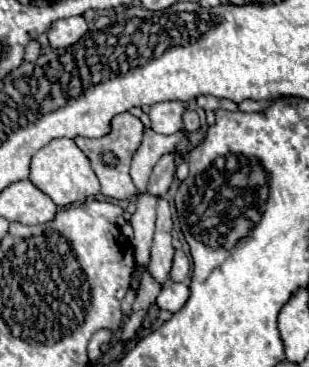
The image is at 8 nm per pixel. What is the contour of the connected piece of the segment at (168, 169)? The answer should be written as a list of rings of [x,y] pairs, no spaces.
[[[166,153],[164,157],[160,157],[160,161],[156,163],[156,167],[154,167],[152,175],[150,175],[148,193],[154,195],[154,197],[162,197],[170,189],[174,173],[176,173],[174,153]]]

